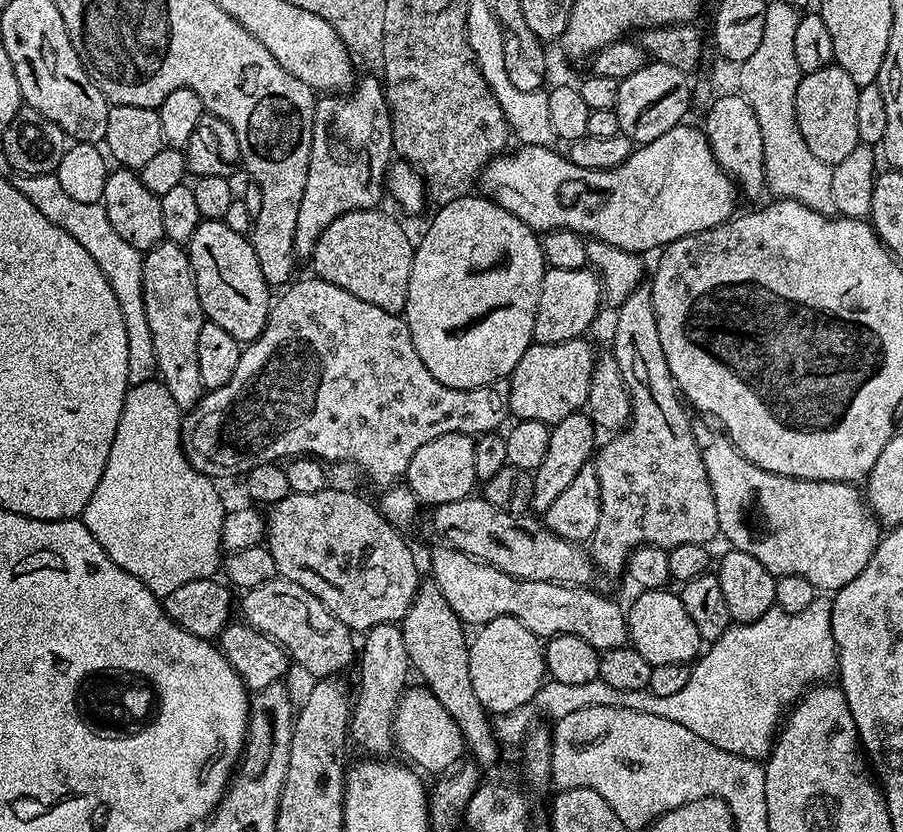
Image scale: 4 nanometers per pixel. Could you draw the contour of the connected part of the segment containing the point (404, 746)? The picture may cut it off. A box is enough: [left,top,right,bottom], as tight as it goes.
[392,686,466,774]

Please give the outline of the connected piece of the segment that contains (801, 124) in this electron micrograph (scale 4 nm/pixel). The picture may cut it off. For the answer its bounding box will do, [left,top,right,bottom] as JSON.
[796,66,861,165]

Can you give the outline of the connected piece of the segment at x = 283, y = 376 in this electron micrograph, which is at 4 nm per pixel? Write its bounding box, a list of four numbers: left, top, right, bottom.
[180,278,510,486]

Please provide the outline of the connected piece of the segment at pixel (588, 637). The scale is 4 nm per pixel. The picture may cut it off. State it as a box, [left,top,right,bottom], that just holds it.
[431,546,629,653]

